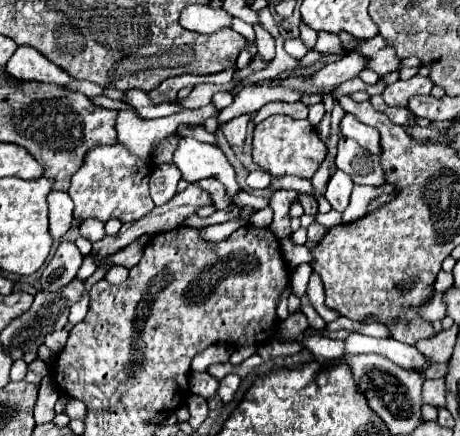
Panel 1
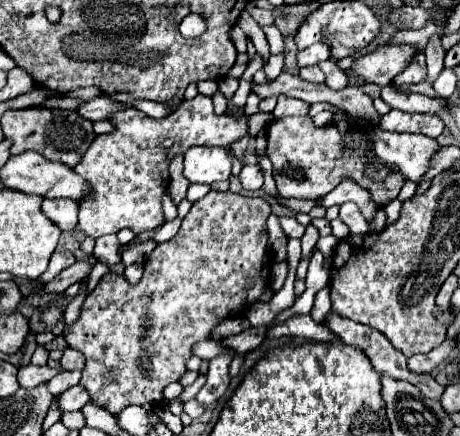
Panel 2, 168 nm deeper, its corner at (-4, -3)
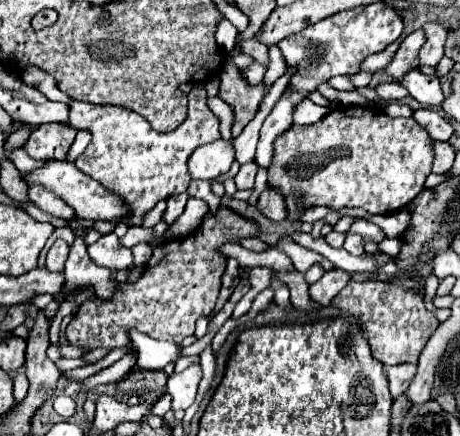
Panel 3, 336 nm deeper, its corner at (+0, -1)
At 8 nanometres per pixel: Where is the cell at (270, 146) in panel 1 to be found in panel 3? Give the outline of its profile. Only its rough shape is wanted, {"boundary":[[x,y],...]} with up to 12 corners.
{"boundary":[[338,107],[274,143],[308,205],[406,207],[432,173],[414,119]]}

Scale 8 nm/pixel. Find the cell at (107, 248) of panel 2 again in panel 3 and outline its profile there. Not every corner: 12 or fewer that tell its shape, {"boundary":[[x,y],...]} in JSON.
{"boundary":[[114,233],[88,247],[96,265],[110,271],[128,269],[132,251]]}

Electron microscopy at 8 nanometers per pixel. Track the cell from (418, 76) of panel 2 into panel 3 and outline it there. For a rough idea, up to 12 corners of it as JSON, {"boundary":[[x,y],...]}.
{"boundary":[[412,69],[402,85],[422,105],[444,101],[438,77]]}

